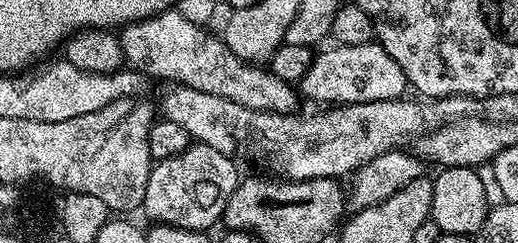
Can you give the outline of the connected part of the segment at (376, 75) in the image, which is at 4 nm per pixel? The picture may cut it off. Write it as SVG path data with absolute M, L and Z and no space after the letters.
M377 42L366 44L365 46L331 46L328 52L323 52L314 57L309 66L309 70L303 75L301 81L301 92L304 97L316 100L319 106L338 106L341 104L360 104L368 100L369 102L381 102L382 100L398 100L404 95L403 91L408 91L409 85L401 66L385 54L385 50Z

